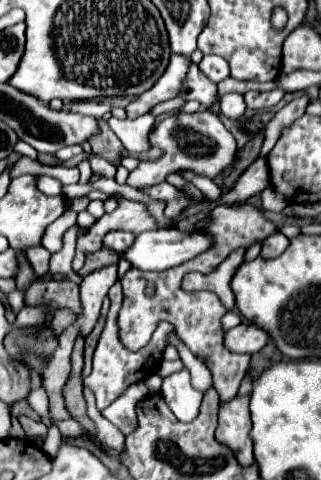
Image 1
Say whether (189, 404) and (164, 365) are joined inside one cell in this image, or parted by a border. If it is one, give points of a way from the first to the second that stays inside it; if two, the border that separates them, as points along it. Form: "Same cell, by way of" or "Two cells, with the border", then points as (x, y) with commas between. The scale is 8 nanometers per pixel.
Two cells, with the border (164, 379), (167, 376), (174, 374), (175, 372), (181, 371), (184, 367)

